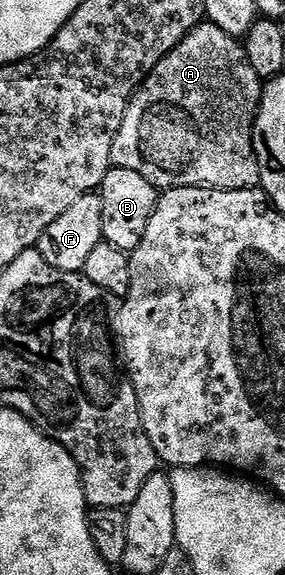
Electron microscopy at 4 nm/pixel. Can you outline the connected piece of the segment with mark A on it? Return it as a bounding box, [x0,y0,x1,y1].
[112,22,264,190]

